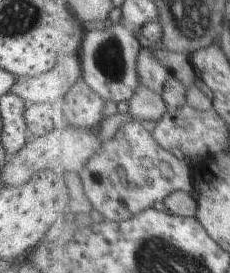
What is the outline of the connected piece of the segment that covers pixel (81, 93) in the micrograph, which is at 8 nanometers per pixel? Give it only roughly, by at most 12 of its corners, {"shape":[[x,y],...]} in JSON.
{"shape":[[82,76],[60,114],[83,127],[104,118],[104,98]]}

